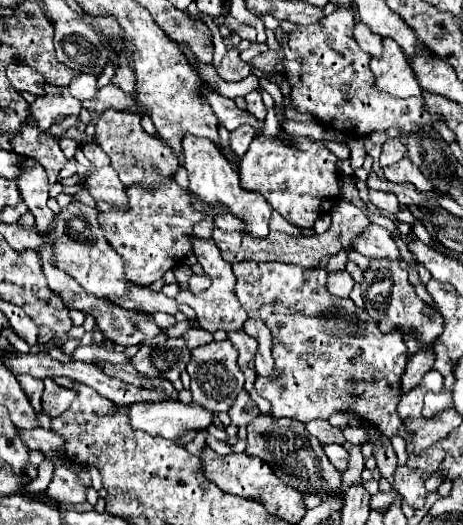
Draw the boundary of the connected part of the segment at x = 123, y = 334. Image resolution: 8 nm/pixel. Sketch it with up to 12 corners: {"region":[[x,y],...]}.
{"region":[[107,301],[96,325],[119,347],[161,333],[153,317]]}

